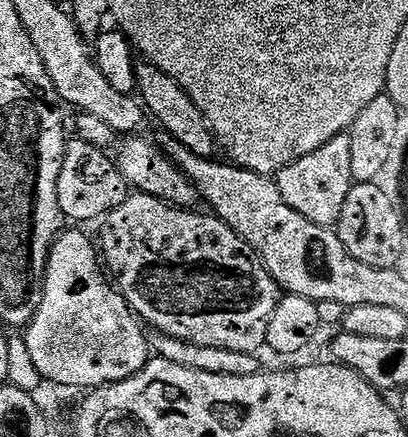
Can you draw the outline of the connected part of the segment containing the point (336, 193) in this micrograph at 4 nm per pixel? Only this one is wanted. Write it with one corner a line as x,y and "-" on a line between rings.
348,133
333,137
322,148
317,148
315,152
285,166
278,171
275,181
284,202
294,208
295,212
320,226
336,225
354,181

